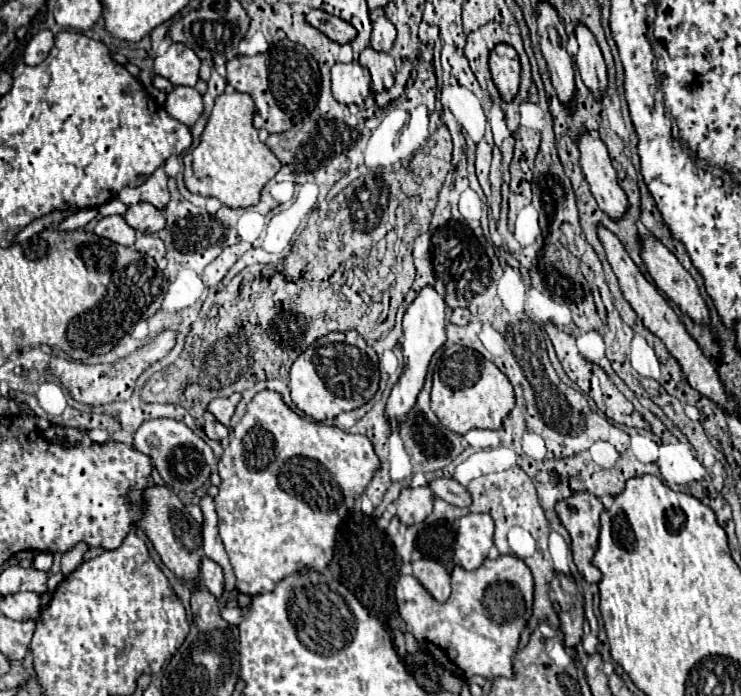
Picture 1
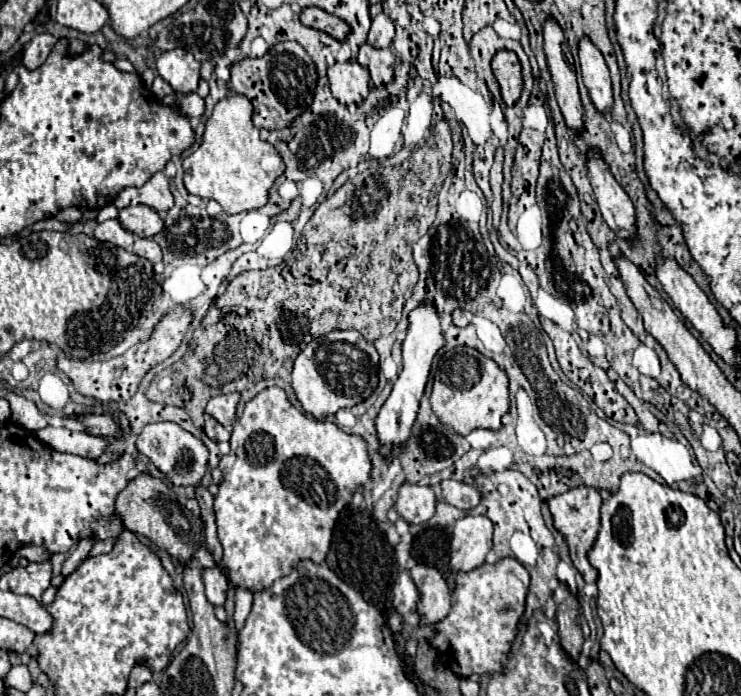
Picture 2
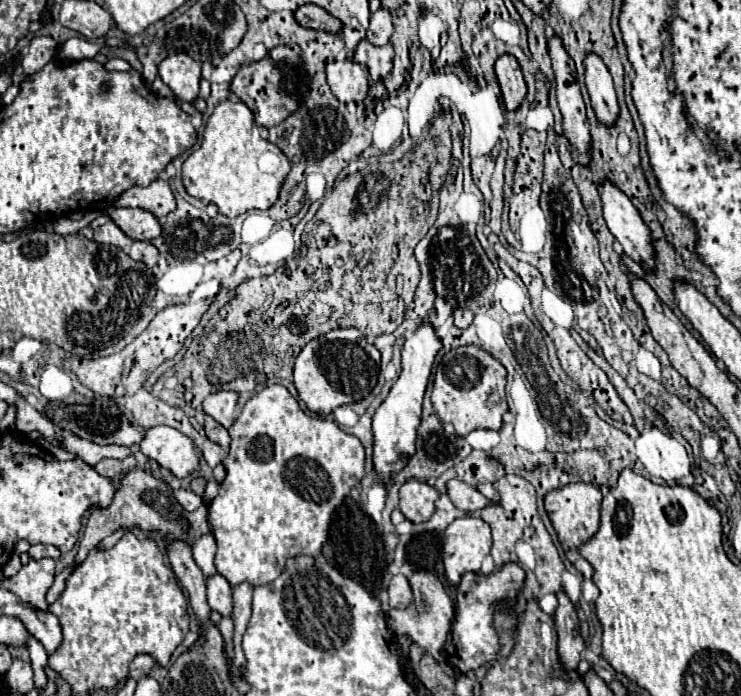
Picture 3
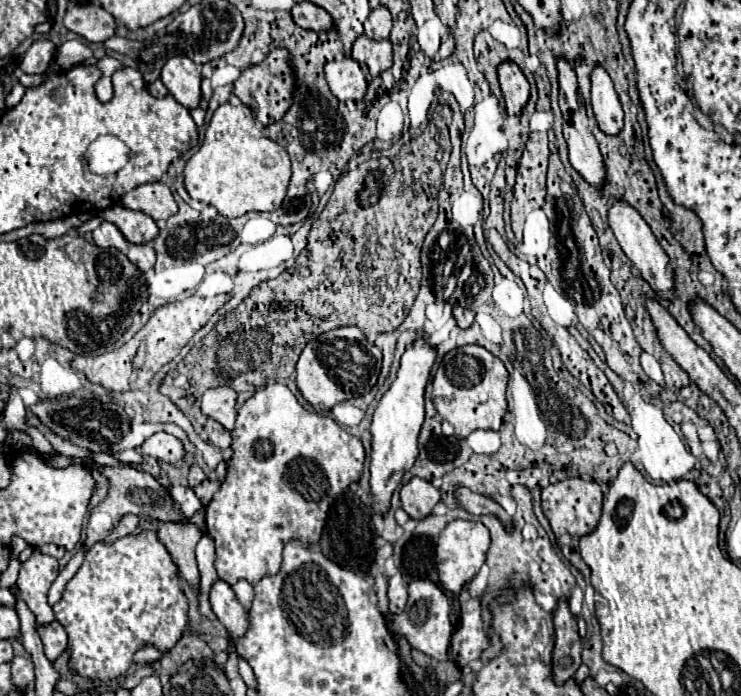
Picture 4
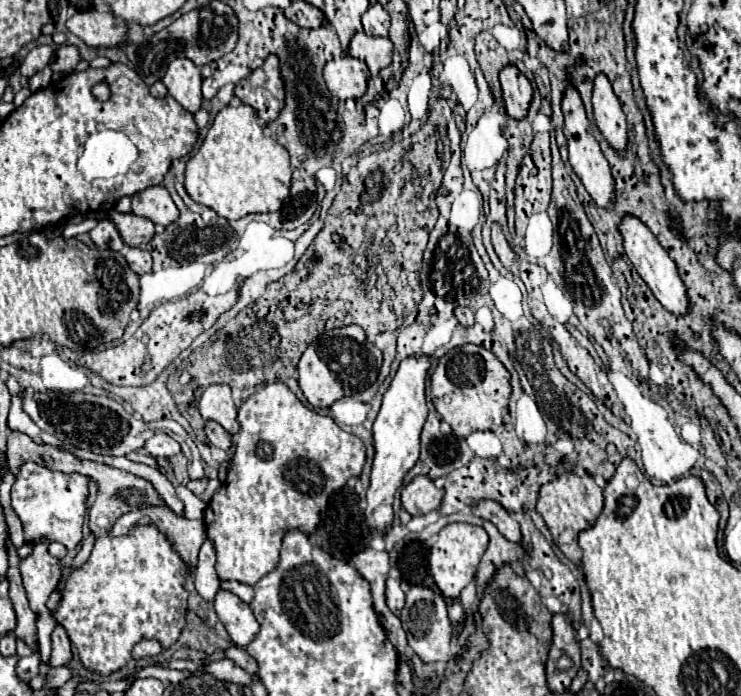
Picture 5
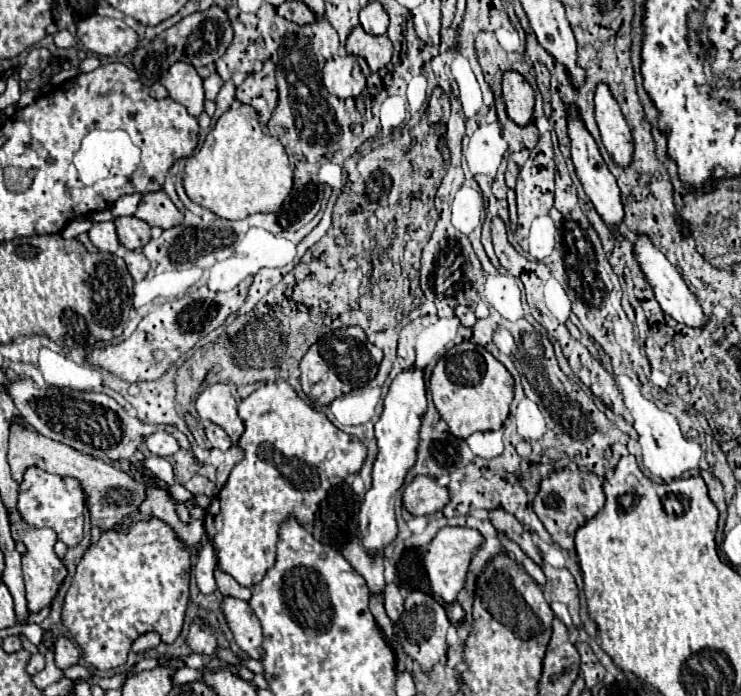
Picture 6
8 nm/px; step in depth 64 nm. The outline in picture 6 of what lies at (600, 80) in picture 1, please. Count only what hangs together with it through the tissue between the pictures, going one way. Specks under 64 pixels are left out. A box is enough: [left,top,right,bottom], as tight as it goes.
[596,84,634,168]

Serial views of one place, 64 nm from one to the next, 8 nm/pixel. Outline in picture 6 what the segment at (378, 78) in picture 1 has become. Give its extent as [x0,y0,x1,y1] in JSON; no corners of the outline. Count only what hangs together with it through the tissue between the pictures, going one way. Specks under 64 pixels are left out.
[346,26,392,72]

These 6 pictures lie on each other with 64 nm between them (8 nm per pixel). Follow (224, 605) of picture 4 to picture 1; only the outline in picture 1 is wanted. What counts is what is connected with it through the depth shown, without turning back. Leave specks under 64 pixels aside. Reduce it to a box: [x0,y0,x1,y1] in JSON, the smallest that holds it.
[202,558,224,600]

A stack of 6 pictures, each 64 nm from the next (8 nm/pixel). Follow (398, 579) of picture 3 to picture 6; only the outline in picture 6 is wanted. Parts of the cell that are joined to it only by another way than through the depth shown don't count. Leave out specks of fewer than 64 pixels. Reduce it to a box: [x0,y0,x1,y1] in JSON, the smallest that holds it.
[384,584,404,622]

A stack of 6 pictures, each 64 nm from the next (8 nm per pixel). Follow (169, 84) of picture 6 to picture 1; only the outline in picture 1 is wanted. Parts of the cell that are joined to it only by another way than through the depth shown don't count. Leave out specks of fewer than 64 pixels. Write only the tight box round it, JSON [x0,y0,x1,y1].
[154,44,200,86]

